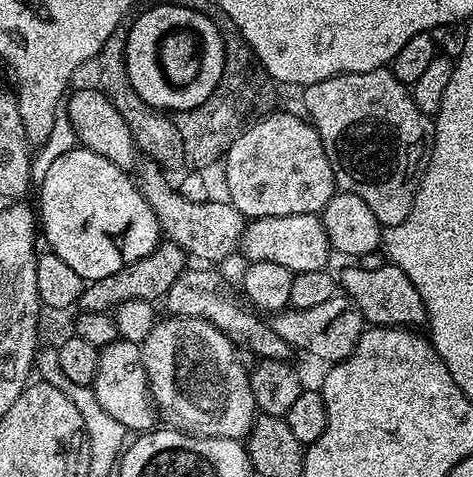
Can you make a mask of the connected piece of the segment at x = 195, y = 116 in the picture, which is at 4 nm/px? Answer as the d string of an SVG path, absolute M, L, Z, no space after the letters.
M235 23L230 29L219 29L223 41L223 71L215 92L194 109L177 112L173 126L182 137L185 150L184 166L187 170L205 170L223 158L230 145L257 120L271 114L276 108L277 84L253 53L252 47L242 37Z

